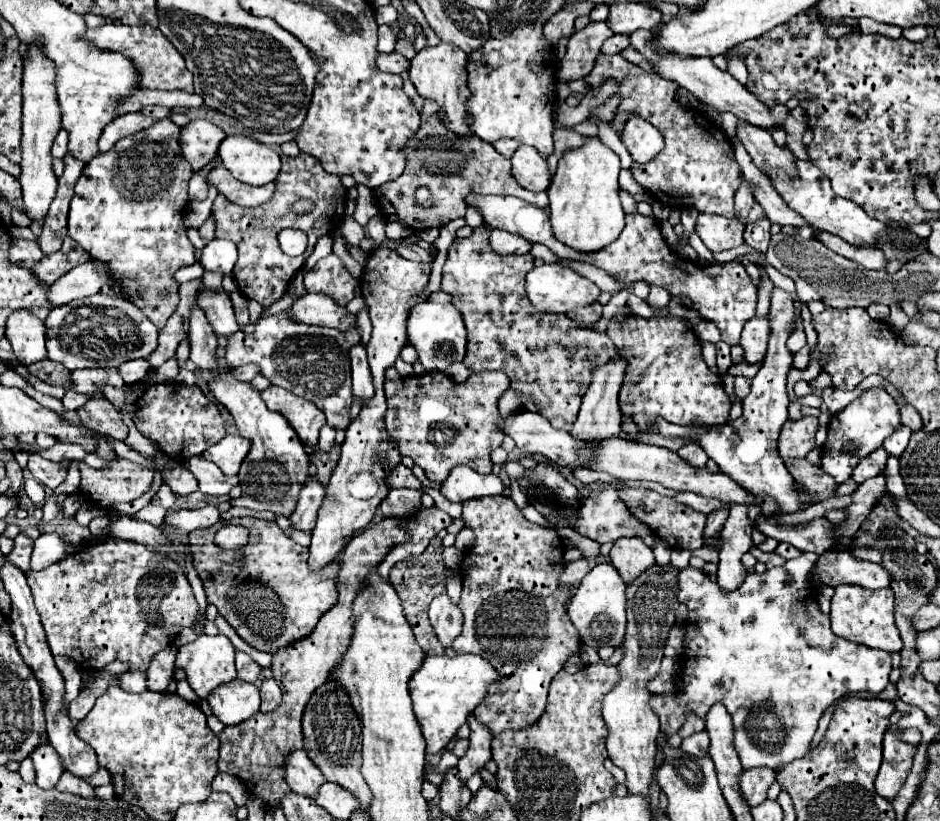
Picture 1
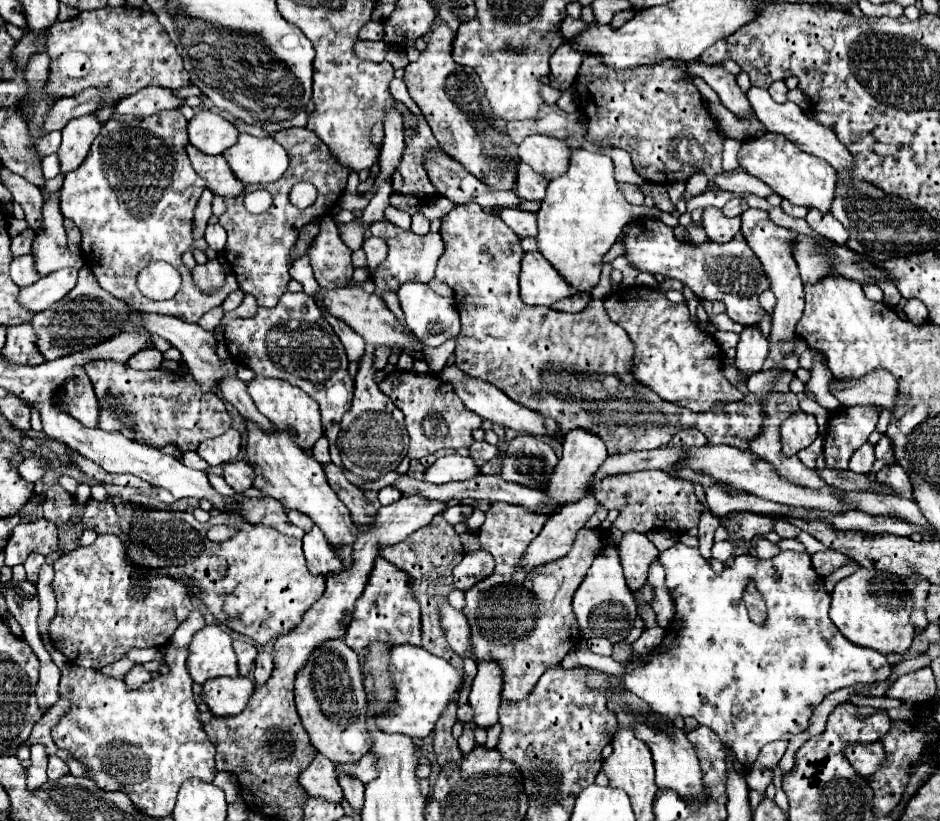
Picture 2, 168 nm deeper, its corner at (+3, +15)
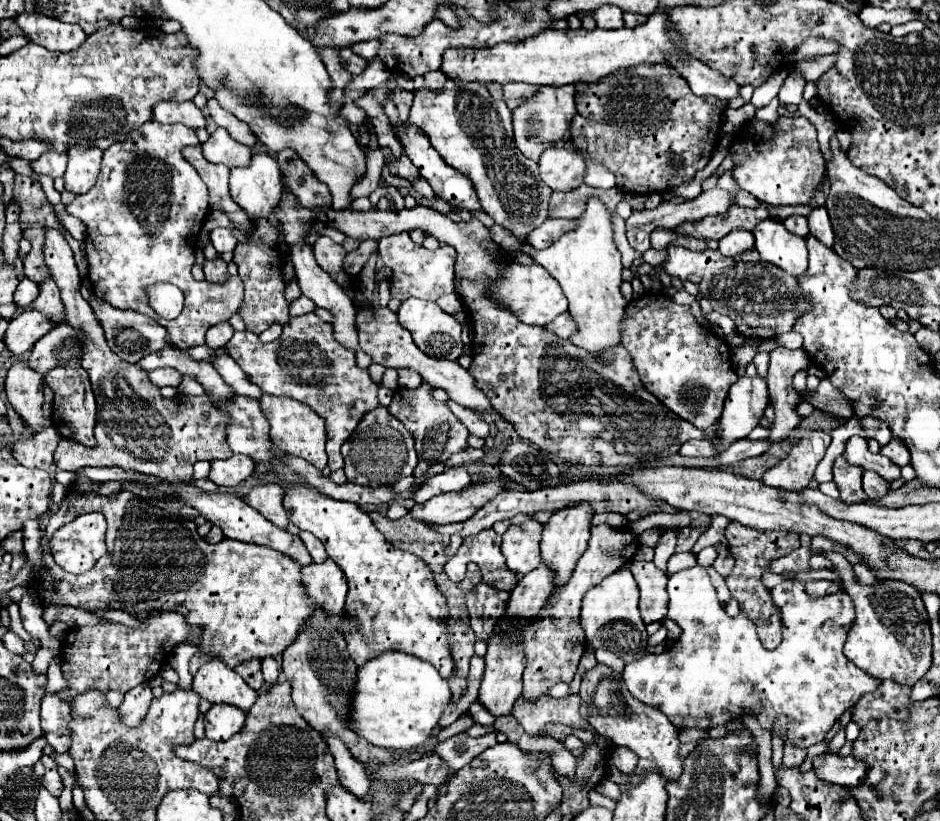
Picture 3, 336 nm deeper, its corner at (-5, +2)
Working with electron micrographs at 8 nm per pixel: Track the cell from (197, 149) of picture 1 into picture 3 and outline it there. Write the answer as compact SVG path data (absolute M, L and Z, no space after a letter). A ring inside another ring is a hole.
M218 127L210 139L202 145L204 157L210 163L222 163L226 167L246 167L252 159L250 147L238 143L236 139L230 137L230 133L222 127Z

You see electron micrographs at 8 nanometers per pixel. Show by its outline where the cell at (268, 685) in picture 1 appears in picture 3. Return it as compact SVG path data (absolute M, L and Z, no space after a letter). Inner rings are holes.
M266 657L262 659L262 673L264 673L264 681L268 685L274 685L278 675L280 675L280 663L276 661L276 657Z

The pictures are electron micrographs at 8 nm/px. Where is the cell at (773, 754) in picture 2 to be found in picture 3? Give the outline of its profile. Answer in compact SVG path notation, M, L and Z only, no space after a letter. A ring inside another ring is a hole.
M786 743L784 745L784 761L782 765L784 767L792 767L792 765L802 765L802 761L806 759L806 749L802 747L796 747L794 743Z

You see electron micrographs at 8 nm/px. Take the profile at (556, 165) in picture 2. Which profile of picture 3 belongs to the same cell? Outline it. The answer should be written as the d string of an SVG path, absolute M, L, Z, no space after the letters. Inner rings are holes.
M572 147L546 149L538 161L540 179L552 191L570 191L584 183L586 161Z

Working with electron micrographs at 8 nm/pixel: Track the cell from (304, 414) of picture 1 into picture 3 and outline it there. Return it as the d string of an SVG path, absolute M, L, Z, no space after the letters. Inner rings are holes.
M268 395L262 397L260 409L262 409L264 417L268 419L268 423L272 425L272 433L270 433L272 443L284 455L302 457L308 463L312 463L316 469L326 467L326 451L324 451L326 431L324 431L324 421L320 417L316 417L316 413L308 411L306 405L300 405L298 401L292 401L288 397L268 397Z

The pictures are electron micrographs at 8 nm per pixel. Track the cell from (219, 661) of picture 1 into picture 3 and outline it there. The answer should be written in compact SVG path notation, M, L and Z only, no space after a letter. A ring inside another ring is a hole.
M220 659L206 661L194 675L192 691L210 703L228 703L244 713L250 711L258 693L248 683L228 669Z

